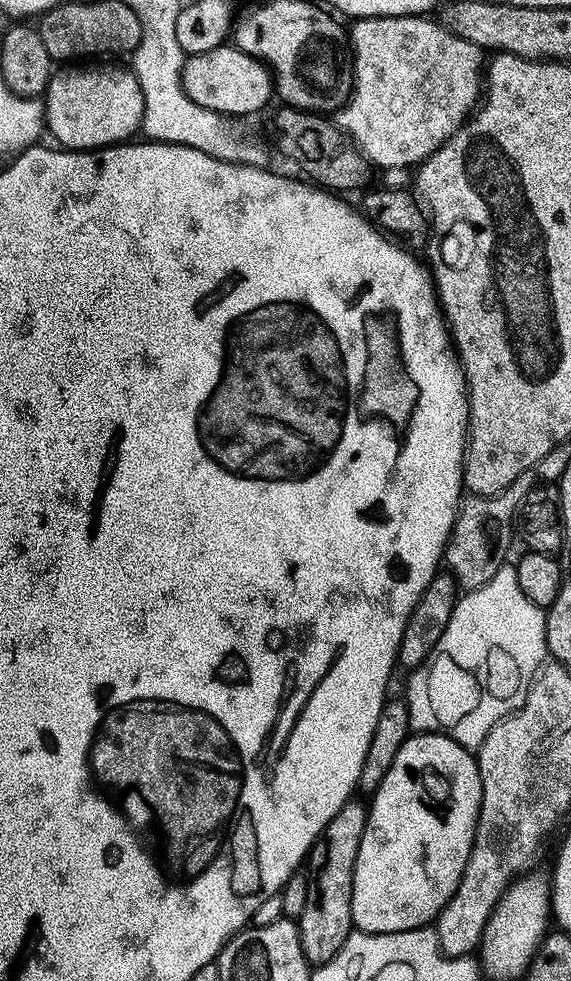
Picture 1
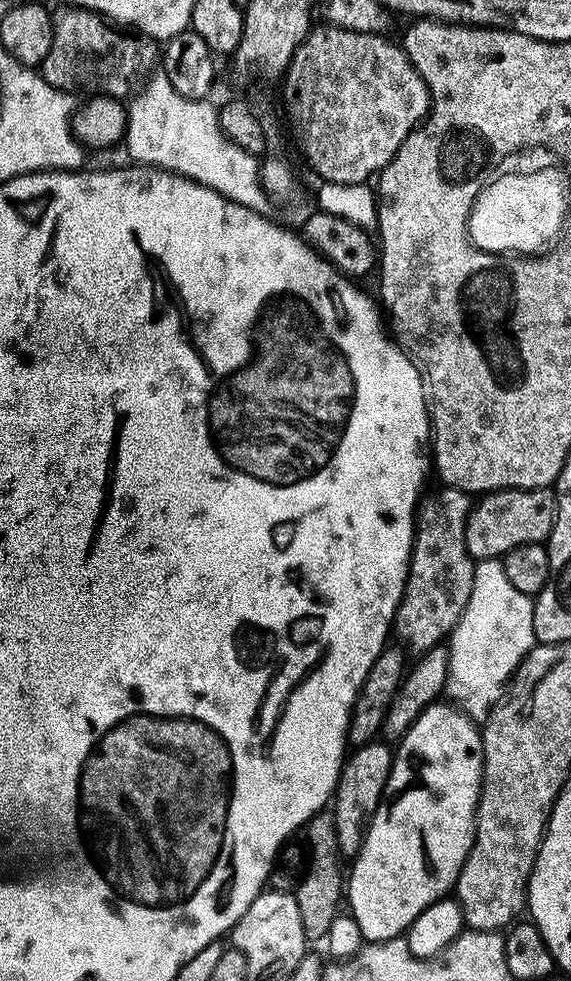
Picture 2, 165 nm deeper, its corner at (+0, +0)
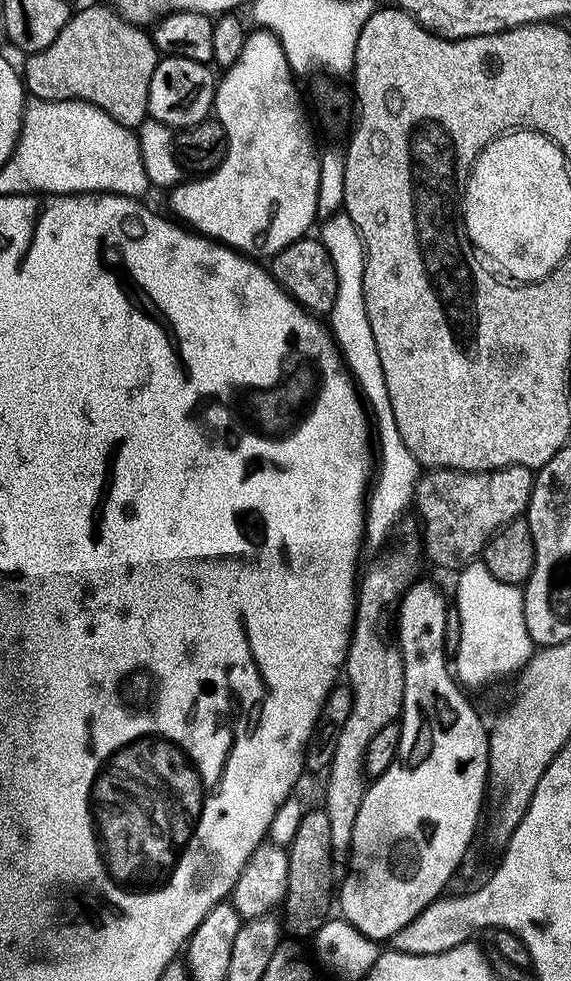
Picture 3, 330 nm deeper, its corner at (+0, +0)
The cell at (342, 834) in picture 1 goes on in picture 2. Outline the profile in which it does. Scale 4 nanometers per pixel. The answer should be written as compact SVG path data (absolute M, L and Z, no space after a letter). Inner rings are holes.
M371 742L353 747L347 753L344 765L340 767L335 793L330 801L341 857L355 857L364 845L368 823L372 821L372 815L378 810L381 799L386 793L386 782L390 778L393 755L393 749L384 742Z

